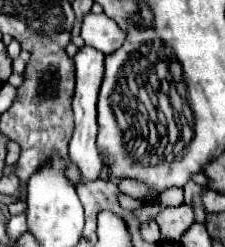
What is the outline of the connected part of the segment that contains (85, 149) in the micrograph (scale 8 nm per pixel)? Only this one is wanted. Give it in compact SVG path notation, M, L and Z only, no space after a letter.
M83 46L75 60L75 68L77 68L77 86L75 86L75 96L73 96L73 112L75 112L75 132L73 138L69 142L69 158L73 164L77 164L79 174L81 174L81 182L93 182L99 180L101 170L103 170L103 162L99 158L97 146L95 146L95 138L97 138L97 96L99 96L99 86L103 80L103 52L91 48L91 46Z

